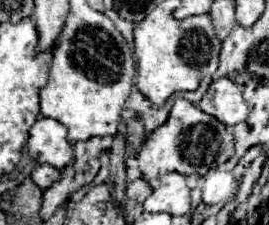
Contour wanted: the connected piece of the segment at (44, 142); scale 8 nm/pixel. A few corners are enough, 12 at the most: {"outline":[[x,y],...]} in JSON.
{"outline":[[39,117],[29,131],[29,155],[63,169],[71,161],[67,129]]}

